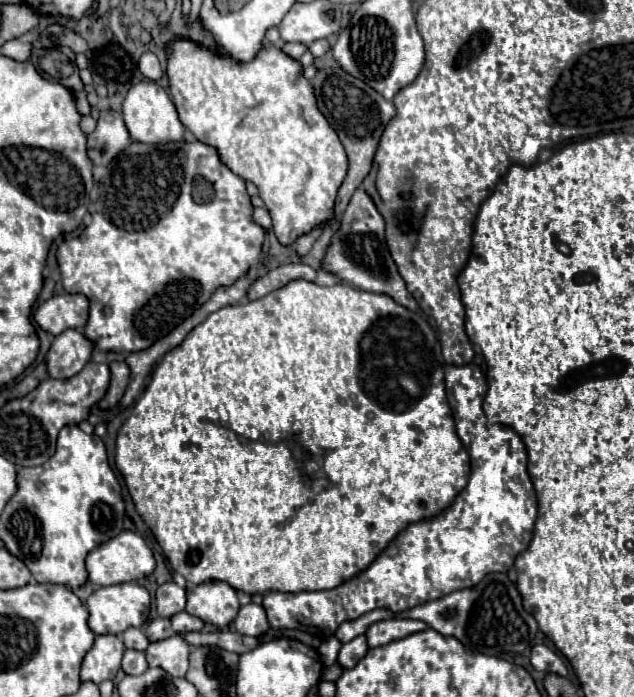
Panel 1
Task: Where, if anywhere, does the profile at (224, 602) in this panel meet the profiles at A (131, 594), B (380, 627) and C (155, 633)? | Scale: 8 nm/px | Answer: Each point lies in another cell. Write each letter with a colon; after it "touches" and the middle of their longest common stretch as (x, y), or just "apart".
A: apart
B: apart
C: apart

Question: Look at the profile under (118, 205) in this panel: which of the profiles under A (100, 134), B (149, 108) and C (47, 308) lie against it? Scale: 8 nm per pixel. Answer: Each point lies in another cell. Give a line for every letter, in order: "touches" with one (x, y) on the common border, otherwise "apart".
A: touches (117, 155)
B: touches (157, 144)
C: touches (88, 303)

